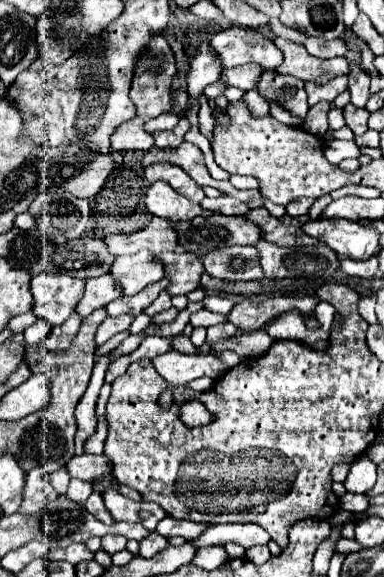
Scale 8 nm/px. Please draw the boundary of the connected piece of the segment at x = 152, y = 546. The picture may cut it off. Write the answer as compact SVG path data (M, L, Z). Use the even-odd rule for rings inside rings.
M150 533L146 539L142 539L140 543L140 557L154 557L158 551L162 551L164 547L168 547L166 537L162 537L160 533Z

